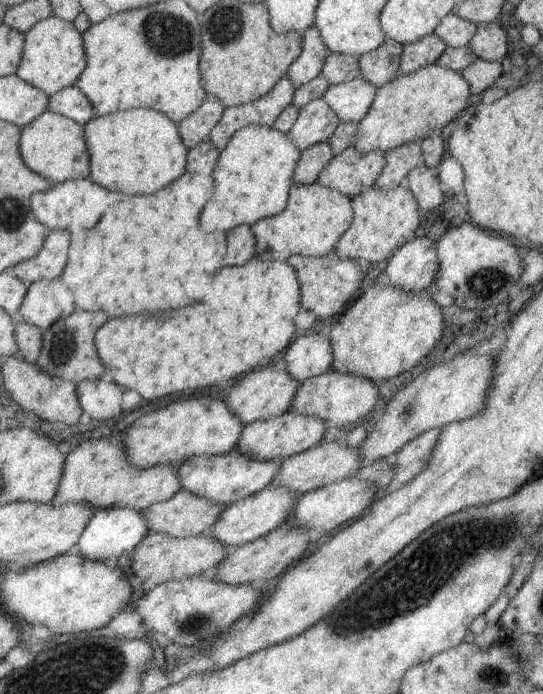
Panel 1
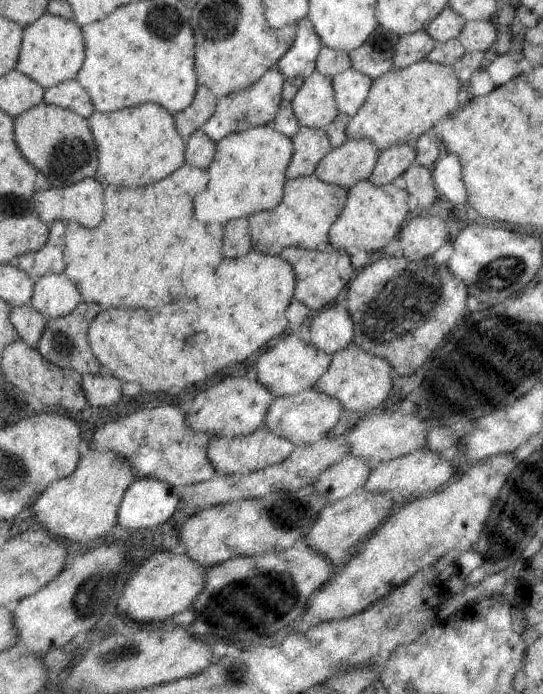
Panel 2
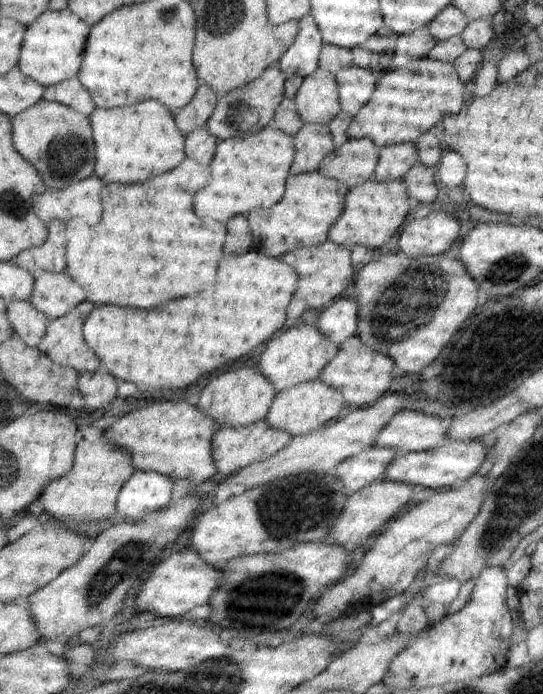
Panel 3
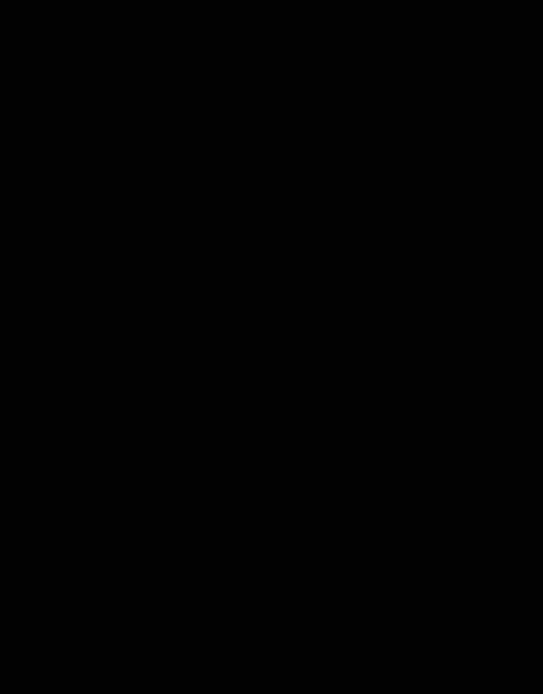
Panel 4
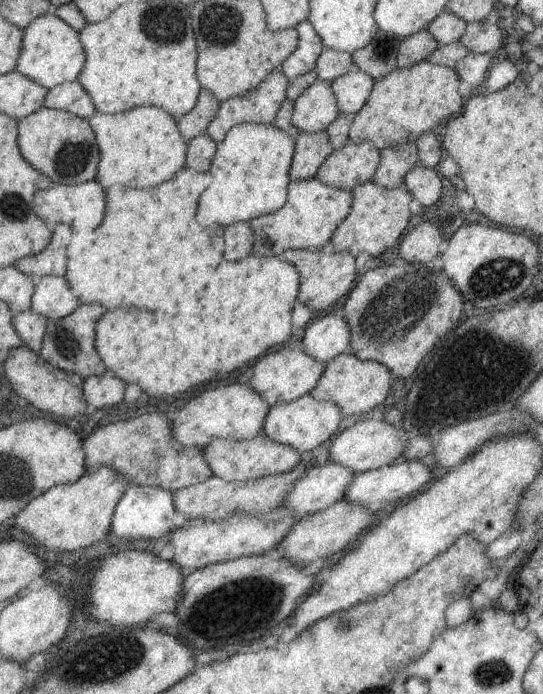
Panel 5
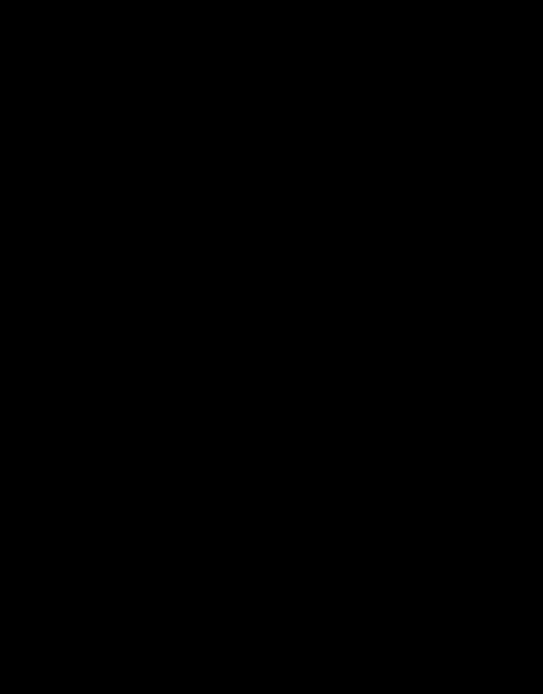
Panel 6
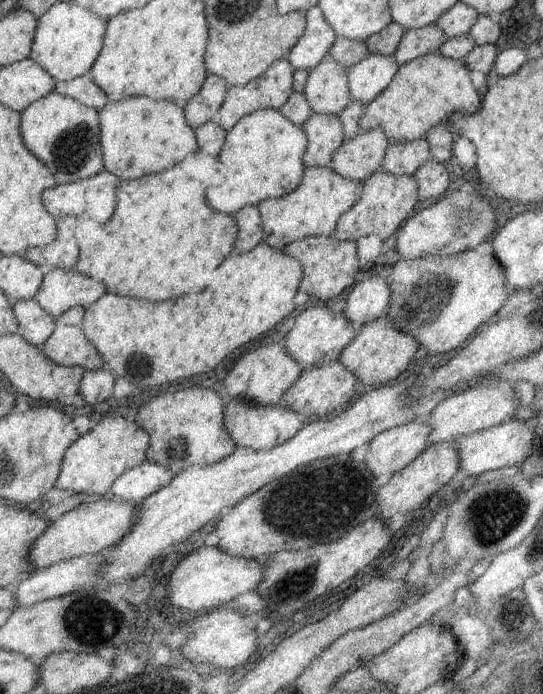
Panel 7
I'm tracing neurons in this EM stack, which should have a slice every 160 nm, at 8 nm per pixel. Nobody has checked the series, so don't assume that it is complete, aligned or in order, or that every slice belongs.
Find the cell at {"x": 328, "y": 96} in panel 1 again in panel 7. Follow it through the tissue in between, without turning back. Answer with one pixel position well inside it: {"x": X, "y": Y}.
{"x": 368, "y": 78}

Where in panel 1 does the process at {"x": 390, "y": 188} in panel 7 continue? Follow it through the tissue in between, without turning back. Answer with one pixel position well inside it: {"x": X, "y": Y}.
{"x": 384, "y": 220}

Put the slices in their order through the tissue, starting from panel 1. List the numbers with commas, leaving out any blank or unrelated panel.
1, 5, 2, 3, 7

